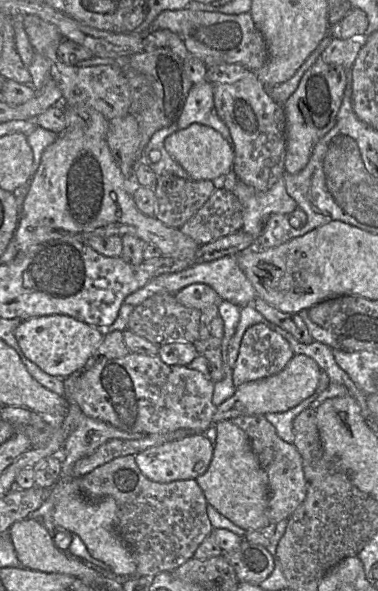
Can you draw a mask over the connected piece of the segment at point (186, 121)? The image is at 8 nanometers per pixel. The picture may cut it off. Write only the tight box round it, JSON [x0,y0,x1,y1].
[175,81,232,146]

